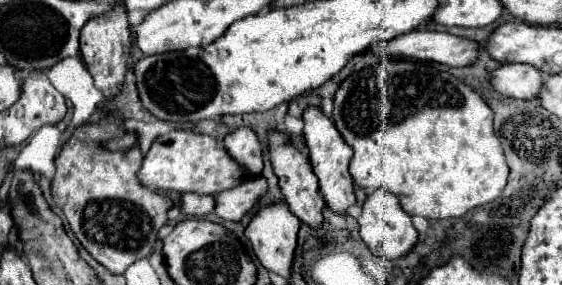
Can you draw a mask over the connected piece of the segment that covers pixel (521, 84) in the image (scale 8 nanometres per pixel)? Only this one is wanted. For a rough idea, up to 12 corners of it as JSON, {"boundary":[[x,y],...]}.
{"boundary":[[504,64],[490,82],[520,100],[538,96],[544,74],[530,64]]}

